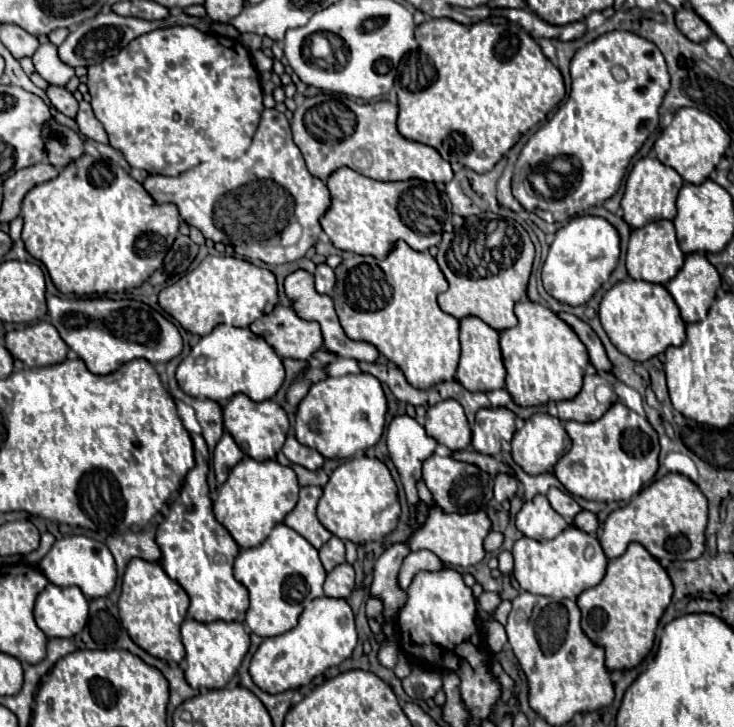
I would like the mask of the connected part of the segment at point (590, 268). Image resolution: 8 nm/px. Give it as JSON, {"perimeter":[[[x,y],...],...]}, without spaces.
{"perimeter":[[[575,216],[557,230],[555,240],[551,242],[543,264],[543,288],[563,304],[581,306],[603,282],[607,282],[609,274],[617,266],[619,252],[619,232],[611,222],[599,216]]]}

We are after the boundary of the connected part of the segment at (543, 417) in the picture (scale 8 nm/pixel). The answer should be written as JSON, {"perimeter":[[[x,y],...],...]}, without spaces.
{"perimeter":[[[533,414],[511,440],[513,460],[527,474],[551,472],[565,454],[567,432],[559,418],[551,414]]]}

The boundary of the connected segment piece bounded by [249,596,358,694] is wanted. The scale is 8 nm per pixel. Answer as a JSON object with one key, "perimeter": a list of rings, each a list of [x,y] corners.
{"perimeter":[[[323,596],[313,600],[303,610],[303,614],[299,616],[299,624],[293,630],[263,640],[251,660],[249,674],[253,676],[253,682],[265,692],[277,694],[301,688],[327,668],[339,666],[343,660],[347,660],[357,643],[355,616],[347,600]]]}

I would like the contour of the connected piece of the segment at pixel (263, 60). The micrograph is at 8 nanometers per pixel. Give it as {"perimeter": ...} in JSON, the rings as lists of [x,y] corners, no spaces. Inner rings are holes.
{"perimeter":[[[261,49],[252,53],[252,63],[259,72],[270,71],[273,67],[273,59],[266,56]]]}

